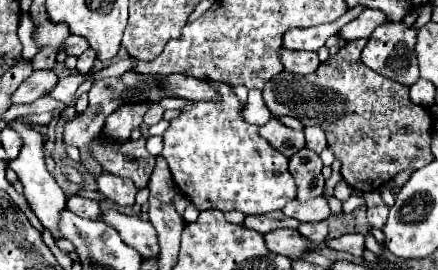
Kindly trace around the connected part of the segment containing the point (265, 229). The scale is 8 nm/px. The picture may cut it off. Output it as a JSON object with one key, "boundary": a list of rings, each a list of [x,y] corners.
{"boundary":[[[272,212],[272,214],[258,214],[258,216],[246,216],[244,226],[250,230],[256,230],[260,234],[268,234],[272,230],[278,228],[298,228],[300,222],[296,222],[296,218],[288,218],[286,214]]]}

